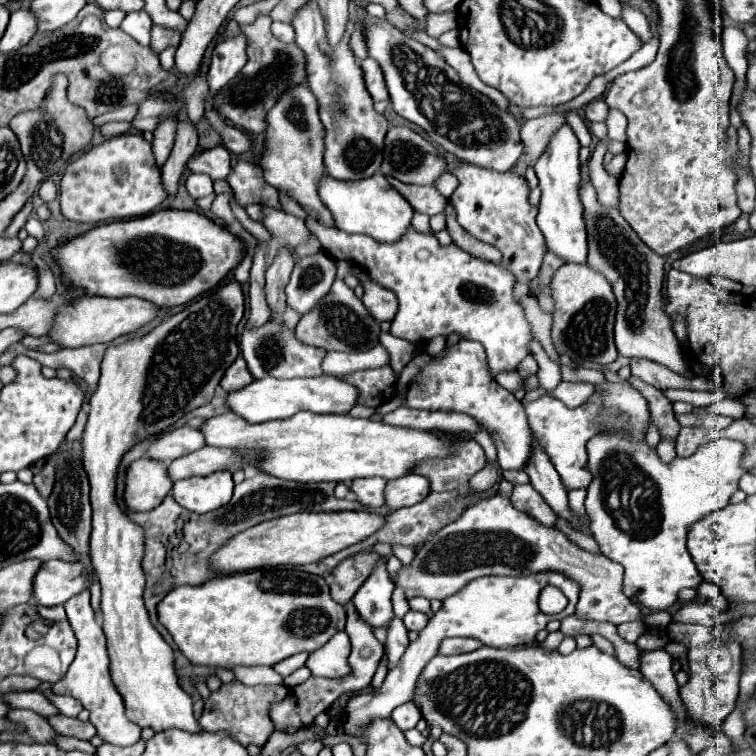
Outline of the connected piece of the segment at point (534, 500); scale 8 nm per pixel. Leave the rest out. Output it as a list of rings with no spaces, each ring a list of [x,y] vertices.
[[[530,483],[514,486],[510,500],[516,509],[528,513],[530,517],[538,519],[548,527],[550,525],[554,527],[554,521],[556,521],[554,511],[546,505],[546,501],[538,495],[538,491]]]

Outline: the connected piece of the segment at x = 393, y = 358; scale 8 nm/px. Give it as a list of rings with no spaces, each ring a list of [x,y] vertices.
[[[382,333],[382,335],[380,335],[380,343],[388,349],[388,353],[390,353],[390,365],[392,365],[392,369],[394,369],[396,373],[400,373],[402,367],[404,367],[414,355],[422,353],[414,343],[404,341],[404,339],[400,339],[400,337],[394,337],[394,335],[390,335],[390,333]]]

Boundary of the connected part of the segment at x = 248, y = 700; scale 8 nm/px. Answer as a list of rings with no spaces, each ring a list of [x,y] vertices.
[[[238,679],[232,683],[222,683],[218,691],[212,691],[210,697],[204,701],[204,713],[200,717],[200,725],[204,731],[216,733],[224,731],[232,739],[236,739],[240,745],[258,745],[264,747],[274,733],[274,723],[268,717],[268,709],[272,703],[280,701],[284,695],[288,695],[288,687],[284,685],[244,685]]]

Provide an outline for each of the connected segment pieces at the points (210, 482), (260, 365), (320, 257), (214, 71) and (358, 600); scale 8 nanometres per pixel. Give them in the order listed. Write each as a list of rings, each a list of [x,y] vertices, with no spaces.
[[[216,471],[206,477],[180,479],[172,487],[178,505],[194,513],[208,513],[232,499],[234,481],[230,471]]]
[[[278,317],[268,319],[262,327],[244,329],[242,339],[240,339],[240,351],[248,363],[248,369],[254,375],[254,379],[264,379],[264,377],[292,379],[292,377],[326,375],[322,371],[322,361],[326,357],[326,349],[298,341],[294,335],[294,329],[284,327],[282,319],[278,319]]]
[[[326,251],[298,259],[286,285],[288,305],[300,315],[310,311],[330,291],[334,279],[336,259],[332,259]]]
[[[238,33],[234,37],[216,43],[212,53],[212,65],[208,71],[208,85],[212,95],[216,95],[220,87],[230,83],[234,75],[244,67],[244,63],[248,61],[246,47],[248,47],[248,37],[244,33]]]
[[[382,557],[352,599],[352,605],[356,607],[360,619],[372,627],[388,627],[390,619],[394,617],[390,601],[392,591],[394,585],[386,571],[386,557]]]

